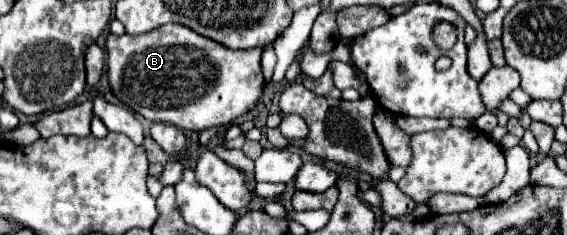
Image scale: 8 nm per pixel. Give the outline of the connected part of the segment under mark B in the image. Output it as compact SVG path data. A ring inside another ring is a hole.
M163 24L139 36L109 34L105 40L105 48L107 48L107 78L113 94L127 108L131 108L133 112L141 114L151 122L167 122L187 132L201 132L237 120L239 116L253 110L261 98L263 50L259 46L251 50L231 50L207 36L195 34L187 26Z

